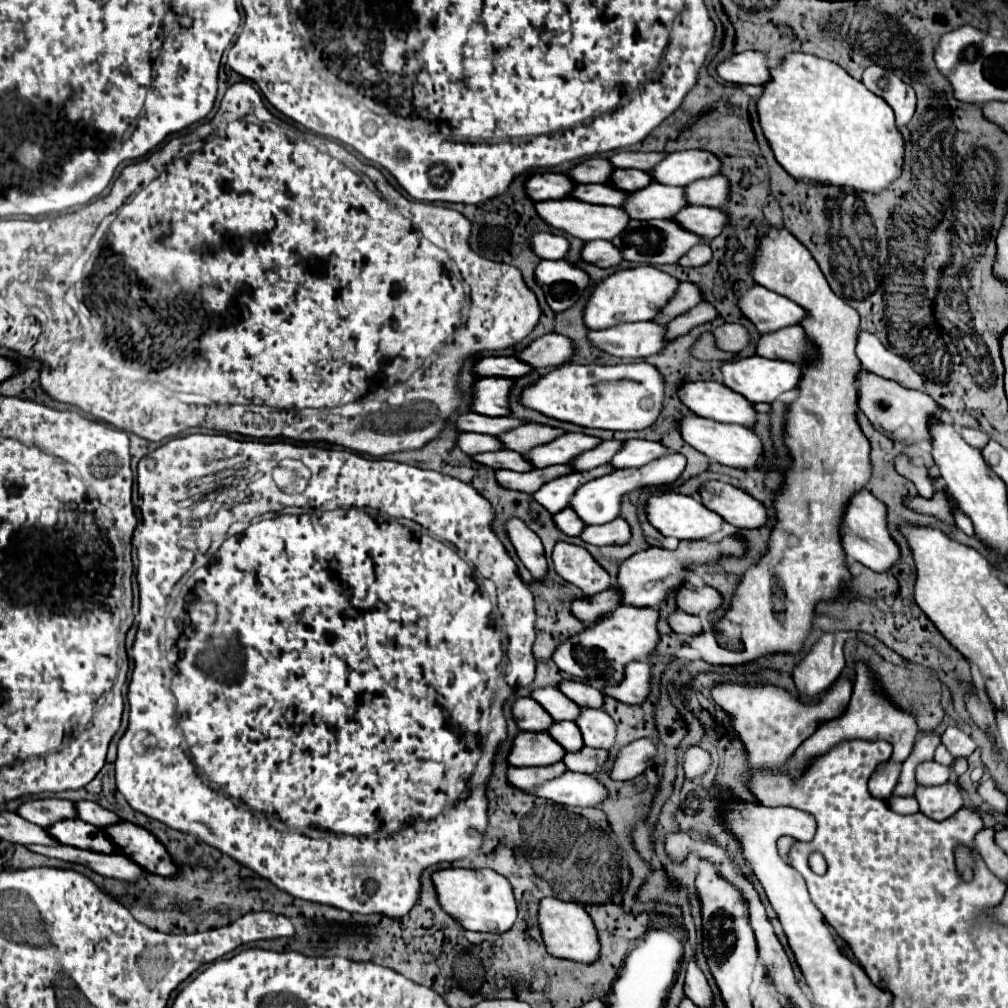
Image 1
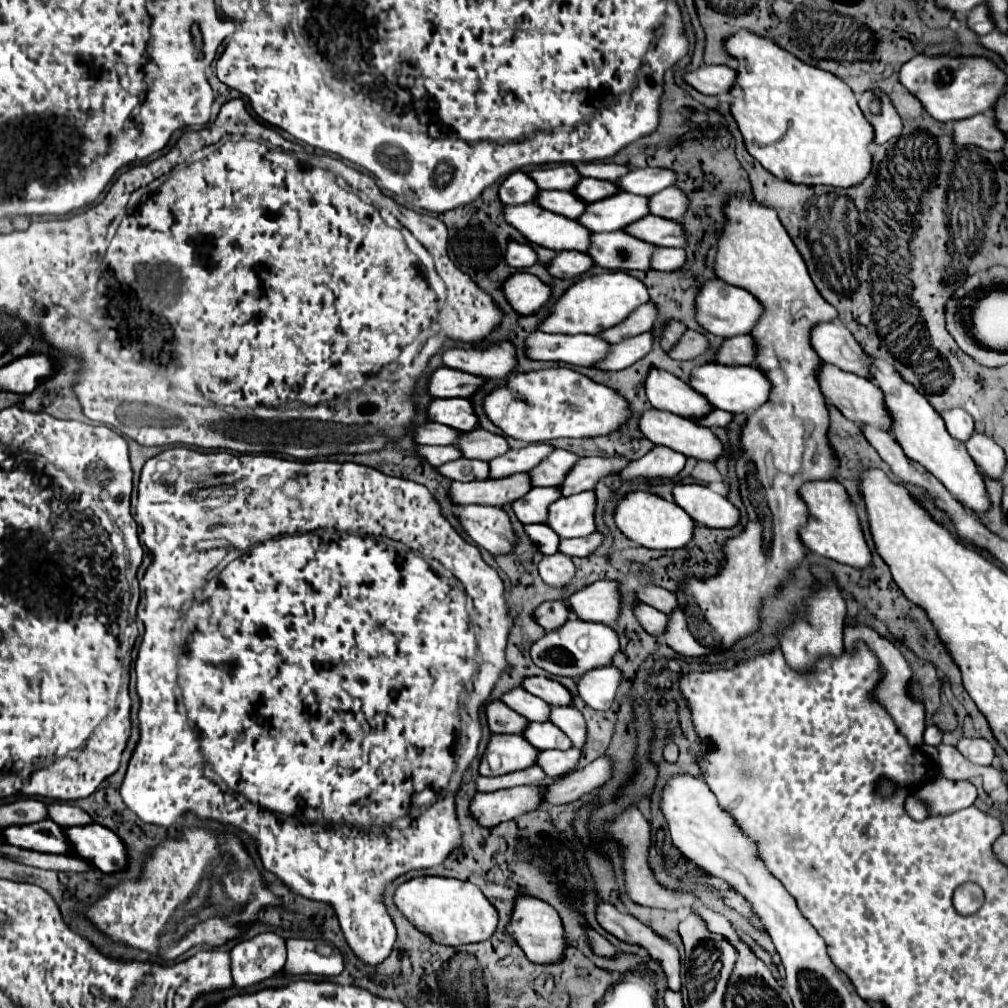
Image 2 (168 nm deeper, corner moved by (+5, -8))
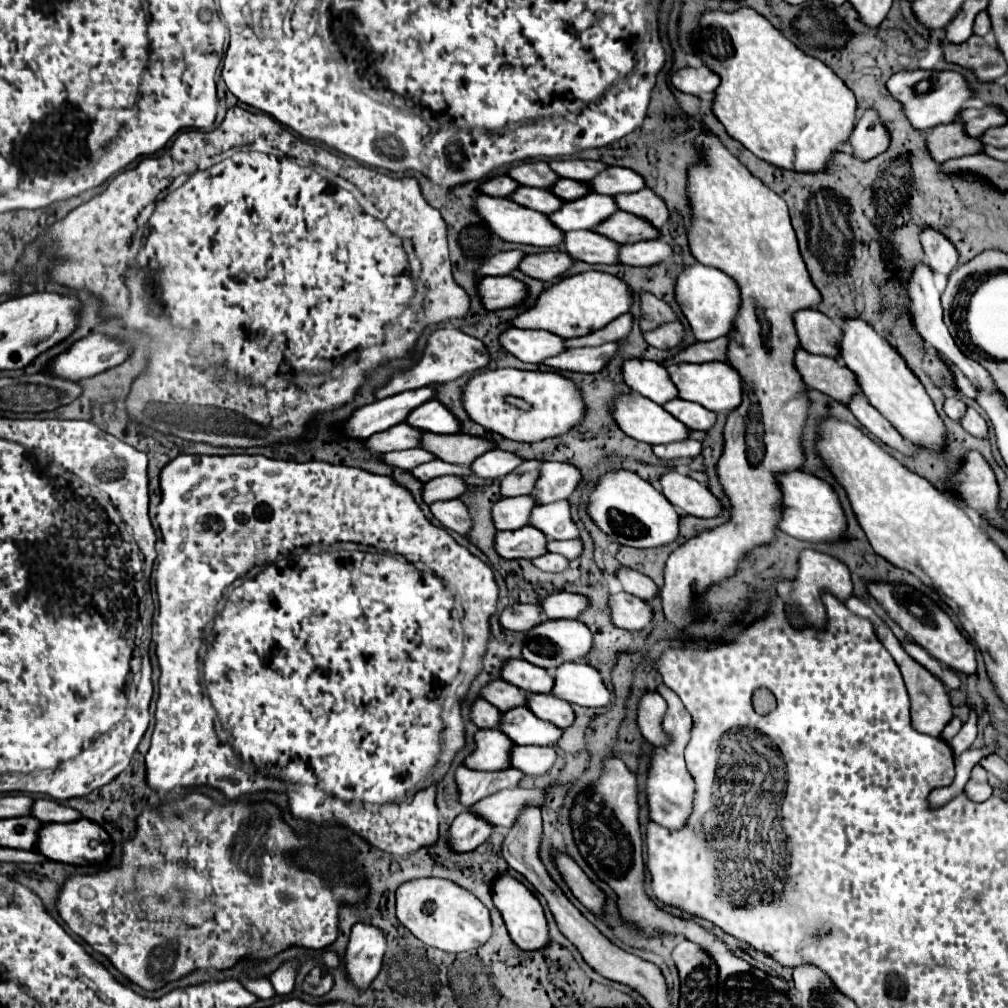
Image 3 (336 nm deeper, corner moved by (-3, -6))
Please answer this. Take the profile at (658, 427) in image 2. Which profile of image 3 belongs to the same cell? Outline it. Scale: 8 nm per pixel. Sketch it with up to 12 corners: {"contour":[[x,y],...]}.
{"contour":[[622,396],[614,420],[632,438],[668,444],[690,428],[644,396]]}

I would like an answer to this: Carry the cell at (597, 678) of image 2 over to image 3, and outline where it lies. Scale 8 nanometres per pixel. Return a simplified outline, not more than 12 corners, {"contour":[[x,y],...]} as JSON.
{"contour":[[586,662],[554,672],[552,696],[604,708],[610,690]]}

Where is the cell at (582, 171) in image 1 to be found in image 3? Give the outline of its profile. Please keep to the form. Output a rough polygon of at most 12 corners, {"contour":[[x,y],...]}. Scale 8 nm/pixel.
{"contour":[[542,160],[514,166],[508,174],[522,186],[550,188],[558,180]]}

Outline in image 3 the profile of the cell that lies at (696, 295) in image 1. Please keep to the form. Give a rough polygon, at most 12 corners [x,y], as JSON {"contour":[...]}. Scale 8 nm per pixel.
{"contour":[[622,314],[606,328],[582,338],[566,346],[602,346],[620,342],[632,330],[632,314]]}

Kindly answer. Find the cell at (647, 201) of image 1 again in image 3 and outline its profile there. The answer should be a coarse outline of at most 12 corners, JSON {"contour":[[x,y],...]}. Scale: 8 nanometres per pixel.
{"contour":[[592,192],[550,220],[564,232],[592,230],[618,212],[614,196]]}

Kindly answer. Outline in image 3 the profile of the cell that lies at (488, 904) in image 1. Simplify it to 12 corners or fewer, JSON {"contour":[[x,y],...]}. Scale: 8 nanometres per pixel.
{"contour":[[452,880],[396,890],[398,920],[442,952],[492,936],[488,908]]}

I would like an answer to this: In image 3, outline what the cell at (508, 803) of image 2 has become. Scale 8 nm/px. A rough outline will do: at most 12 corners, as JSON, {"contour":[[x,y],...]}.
{"contour":[[464,810],[450,828],[456,852],[478,848],[494,826]]}

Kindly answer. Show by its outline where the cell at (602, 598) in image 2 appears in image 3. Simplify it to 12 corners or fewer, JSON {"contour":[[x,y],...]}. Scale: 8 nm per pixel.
{"contour":[[558,592],[540,600],[548,618],[580,618],[588,596]]}

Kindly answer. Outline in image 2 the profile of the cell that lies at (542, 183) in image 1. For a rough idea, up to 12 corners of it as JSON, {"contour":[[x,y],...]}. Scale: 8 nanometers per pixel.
{"contour":[[524,172],[510,174],[500,184],[504,204],[528,204],[538,186]]}

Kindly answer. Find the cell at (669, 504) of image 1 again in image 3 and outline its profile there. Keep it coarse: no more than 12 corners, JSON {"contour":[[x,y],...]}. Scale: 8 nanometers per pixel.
{"contour":[[628,470],[600,478],[588,514],[614,542],[656,548],[680,514]]}

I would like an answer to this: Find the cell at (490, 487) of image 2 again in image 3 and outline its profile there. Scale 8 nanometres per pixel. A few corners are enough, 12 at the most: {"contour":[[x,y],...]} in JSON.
{"contour":[[440,476],[424,484],[424,502],[454,500],[470,492],[460,476]]}

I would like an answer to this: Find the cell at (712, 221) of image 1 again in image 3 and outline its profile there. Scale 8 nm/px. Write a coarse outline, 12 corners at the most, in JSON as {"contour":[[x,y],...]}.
{"contour":[[616,212],[594,232],[620,244],[662,238],[640,216]]}

